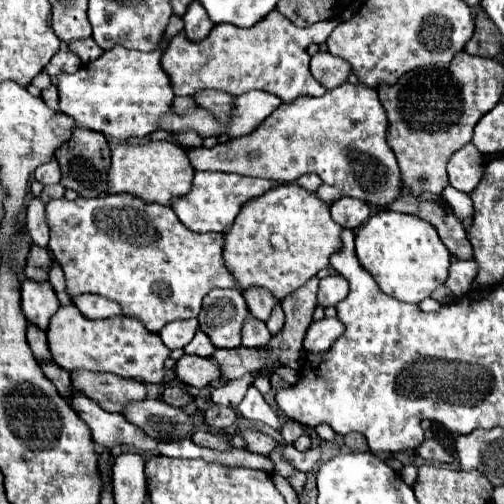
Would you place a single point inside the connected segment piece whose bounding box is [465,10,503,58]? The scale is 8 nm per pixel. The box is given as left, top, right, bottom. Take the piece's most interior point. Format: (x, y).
(485, 42)

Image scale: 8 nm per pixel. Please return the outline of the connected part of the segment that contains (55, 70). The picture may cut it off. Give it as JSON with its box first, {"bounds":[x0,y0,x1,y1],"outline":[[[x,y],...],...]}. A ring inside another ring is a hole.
{"bounds":[45,50,81,78],"outline":[[[59,50],[51,60],[49,64],[45,66],[45,72],[55,78],[59,74],[65,74],[65,72],[77,72],[81,68],[81,60],[77,54],[69,52],[69,50]]]}

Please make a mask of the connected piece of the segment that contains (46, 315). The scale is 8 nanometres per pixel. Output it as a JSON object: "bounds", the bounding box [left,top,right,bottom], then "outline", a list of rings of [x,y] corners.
{"bounds":[21,278,59,330],"outline":[[[25,278],[21,284],[21,308],[31,324],[47,330],[51,316],[59,308],[59,300],[49,282],[31,282]]]}

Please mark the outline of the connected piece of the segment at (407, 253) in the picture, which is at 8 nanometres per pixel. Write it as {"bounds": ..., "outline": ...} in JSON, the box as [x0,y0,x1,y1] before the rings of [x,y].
{"bounds":[355,210,447,304],"outline":[[[379,210],[363,226],[359,226],[355,234],[355,250],[359,262],[375,278],[379,288],[403,302],[419,304],[447,280],[447,246],[439,240],[437,230],[429,222],[423,222],[413,214]]]}

